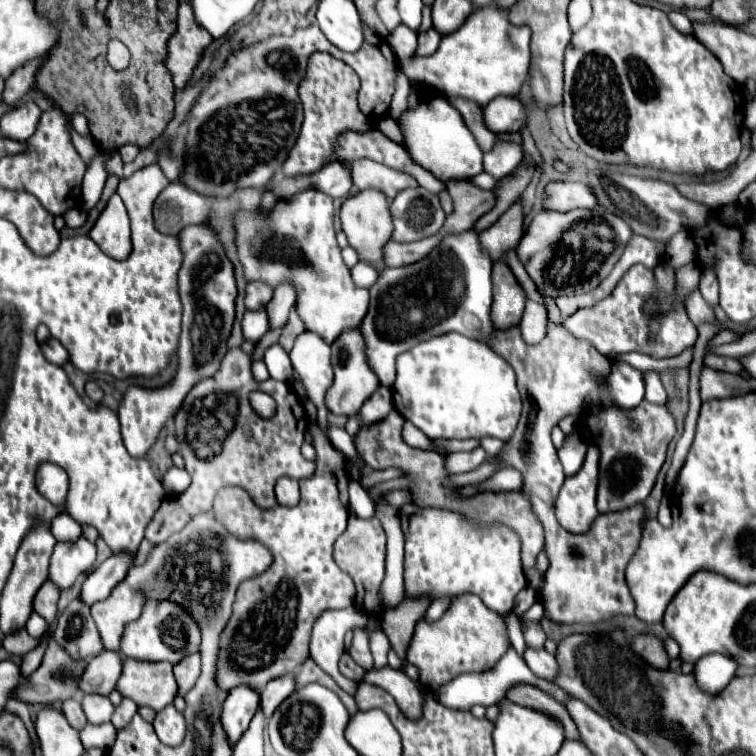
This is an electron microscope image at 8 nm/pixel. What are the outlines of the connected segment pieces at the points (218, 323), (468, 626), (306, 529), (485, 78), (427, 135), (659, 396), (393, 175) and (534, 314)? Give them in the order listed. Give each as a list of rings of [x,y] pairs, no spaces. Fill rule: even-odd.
[[[206,225],[186,227],[180,231],[180,247],[184,253],[184,263],[178,273],[178,287],[184,305],[184,319],[178,341],[176,375],[164,387],[128,387],[118,405],[124,445],[132,457],[144,457],[156,443],[168,419],[174,419],[174,413],[178,413],[178,405],[186,399],[190,389],[198,381],[202,381],[202,377],[214,377],[214,373],[220,369],[222,357],[228,351],[226,341],[230,337],[236,317],[238,287],[234,277],[234,265],[226,257],[218,233]]]
[[[470,593],[458,595],[440,621],[418,621],[406,659],[420,669],[420,681],[426,687],[440,687],[460,673],[490,671],[508,649],[506,625],[498,613],[486,609],[482,601]]]
[[[312,423],[310,427],[314,437],[314,447],[318,453],[316,459],[316,473],[310,479],[300,481],[302,487],[302,499],[296,507],[284,507],[276,505],[274,509],[260,509],[254,505],[250,495],[242,487],[224,487],[218,491],[214,499],[214,511],[216,517],[222,521],[222,525],[228,529],[228,533],[244,539],[256,539],[260,543],[266,543],[266,547],[274,553],[272,567],[254,577],[244,581],[238,587],[236,601],[234,601],[234,615],[230,617],[226,629],[220,637],[220,655],[218,655],[218,687],[224,691],[230,691],[238,685],[248,685],[256,691],[262,691],[264,685],[280,675],[296,673],[300,665],[308,659],[308,643],[314,621],[328,609],[344,609],[354,603],[354,581],[348,573],[338,569],[338,565],[332,559],[332,545],[336,537],[346,529],[348,521],[348,477],[346,477],[346,457],[338,453],[330,445],[330,441],[322,435],[320,427]]]
[[[486,5],[484,9],[476,9],[464,25],[460,25],[454,33],[448,33],[442,37],[440,47],[430,57],[410,57],[400,63],[404,75],[410,81],[420,81],[426,85],[432,85],[436,91],[440,91],[446,97],[464,97],[478,105],[488,105],[494,97],[500,95],[518,95],[522,83],[528,77],[530,67],[530,27],[528,25],[510,25],[506,13],[502,13],[496,5]]]
[[[434,95],[422,101],[414,111],[404,111],[400,127],[406,135],[406,151],[420,167],[430,171],[440,181],[464,179],[462,175],[476,177],[482,173],[482,151],[474,135],[462,123],[460,113],[442,95]]]
[[[648,371],[644,373],[644,381],[646,381],[646,401],[664,405],[668,401],[668,395],[660,383],[660,375],[654,371]]]
[[[370,159],[352,161],[352,179],[354,179],[358,191],[378,189],[386,195],[388,201],[392,201],[396,197],[396,193],[400,193],[402,189],[418,185],[414,181],[414,177],[400,173],[400,171],[394,171],[386,165],[380,165]]]
[[[528,299],[526,309],[524,309],[522,315],[522,321],[520,321],[522,337],[528,343],[538,343],[538,341],[542,341],[546,337],[546,329],[548,329],[548,323],[546,323],[546,309],[544,309],[544,305]]]

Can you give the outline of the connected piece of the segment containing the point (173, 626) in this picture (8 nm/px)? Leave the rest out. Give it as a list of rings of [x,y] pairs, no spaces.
[[[146,601],[142,617],[126,627],[120,651],[124,657],[130,657],[130,659],[152,661],[152,663],[168,661],[176,665],[178,661],[182,661],[182,657],[196,653],[198,647],[200,647],[200,629],[186,611],[182,611],[170,601],[160,601],[160,603]]]

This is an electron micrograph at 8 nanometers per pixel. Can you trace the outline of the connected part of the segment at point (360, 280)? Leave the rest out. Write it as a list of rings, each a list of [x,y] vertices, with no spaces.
[[[362,261],[356,263],[350,273],[352,273],[354,283],[356,283],[358,287],[364,287],[364,289],[370,289],[370,287],[374,285],[374,281],[378,279],[378,273],[374,271],[374,267],[370,267],[370,265],[362,263]]]

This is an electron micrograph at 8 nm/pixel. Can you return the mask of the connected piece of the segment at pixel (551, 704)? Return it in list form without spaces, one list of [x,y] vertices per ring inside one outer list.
[[[516,683],[506,691],[506,699],[512,703],[518,703],[518,705],[524,705],[524,707],[530,707],[530,709],[536,709],[536,711],[542,711],[542,713],[556,717],[564,725],[566,739],[580,739],[578,729],[576,729],[574,721],[570,719],[566,707],[560,701],[556,701],[552,695],[542,693],[542,689],[528,685],[528,683]]]

